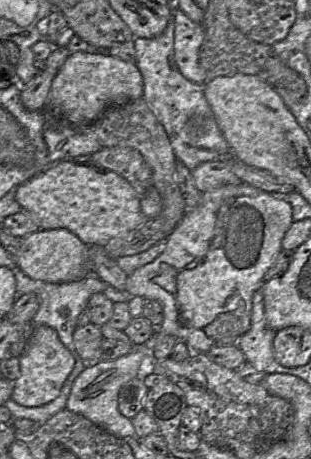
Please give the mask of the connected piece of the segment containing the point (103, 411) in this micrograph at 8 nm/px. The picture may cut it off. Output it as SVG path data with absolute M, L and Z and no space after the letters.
M152 340L142 345L133 346L128 354L113 361L100 361L86 368L74 381L66 409L84 416L109 433L126 439L135 437L131 420L118 410L118 395L121 387L129 380L142 375L149 356L152 358Z

